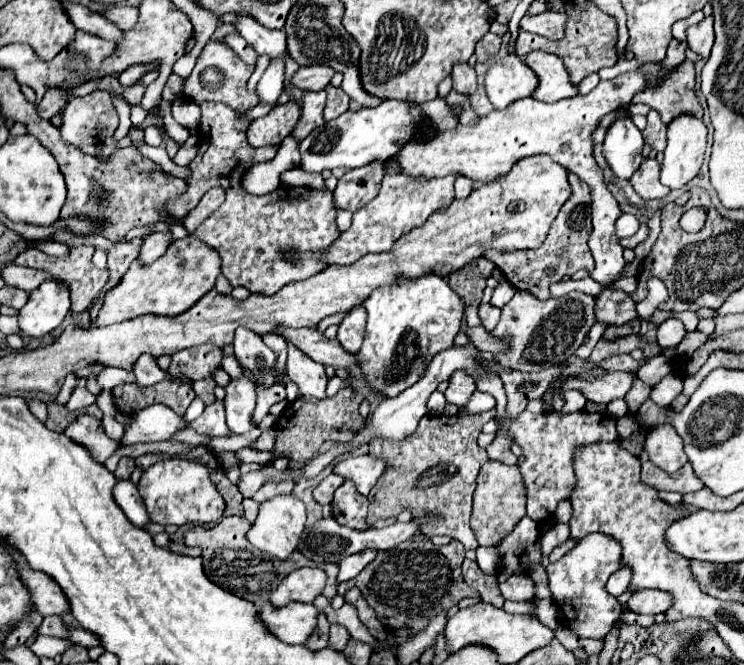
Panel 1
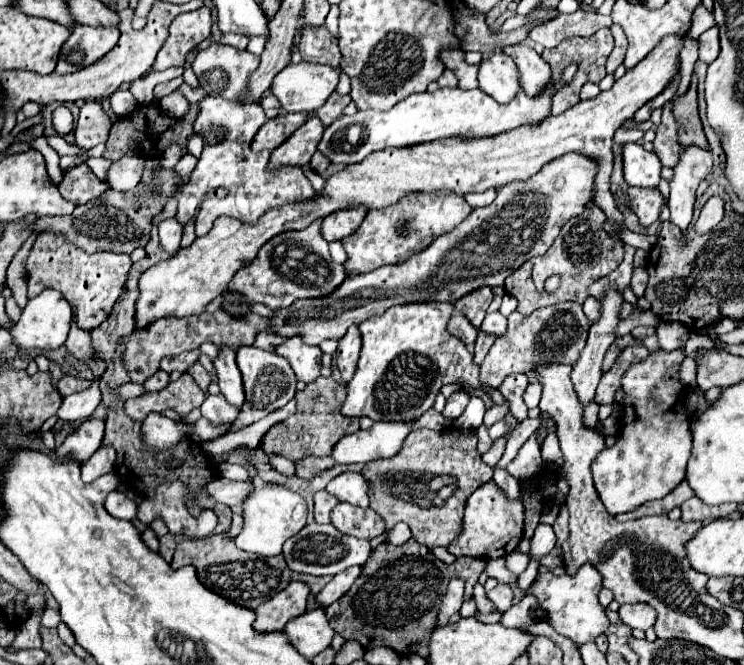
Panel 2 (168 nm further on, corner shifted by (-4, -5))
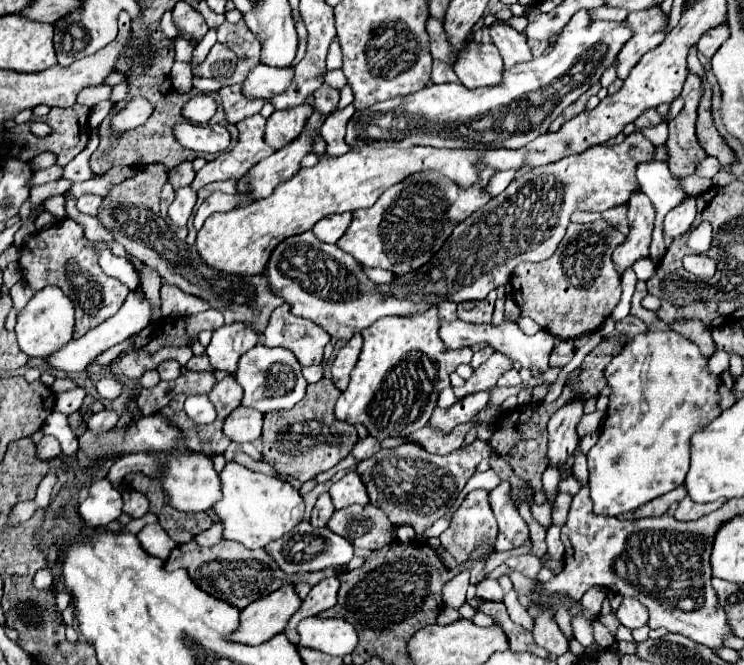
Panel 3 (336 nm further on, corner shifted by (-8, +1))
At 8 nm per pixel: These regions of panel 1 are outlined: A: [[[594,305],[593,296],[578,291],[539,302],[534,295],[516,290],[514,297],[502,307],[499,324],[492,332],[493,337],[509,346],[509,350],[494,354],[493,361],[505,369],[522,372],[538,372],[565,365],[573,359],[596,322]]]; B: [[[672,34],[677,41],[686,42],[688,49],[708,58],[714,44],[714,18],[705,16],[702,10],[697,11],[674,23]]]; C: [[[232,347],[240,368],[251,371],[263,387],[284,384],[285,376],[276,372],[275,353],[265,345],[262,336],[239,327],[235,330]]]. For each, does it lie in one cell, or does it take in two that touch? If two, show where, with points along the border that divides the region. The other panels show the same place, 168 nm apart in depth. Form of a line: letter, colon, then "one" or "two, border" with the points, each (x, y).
A: one
B: two, border (706, 16), (686, 29), (686, 42)
C: one

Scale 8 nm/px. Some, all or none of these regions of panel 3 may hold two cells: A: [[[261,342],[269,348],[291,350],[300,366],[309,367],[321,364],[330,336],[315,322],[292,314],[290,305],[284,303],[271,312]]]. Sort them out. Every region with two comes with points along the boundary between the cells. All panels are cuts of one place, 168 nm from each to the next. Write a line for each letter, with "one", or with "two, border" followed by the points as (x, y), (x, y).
A: one

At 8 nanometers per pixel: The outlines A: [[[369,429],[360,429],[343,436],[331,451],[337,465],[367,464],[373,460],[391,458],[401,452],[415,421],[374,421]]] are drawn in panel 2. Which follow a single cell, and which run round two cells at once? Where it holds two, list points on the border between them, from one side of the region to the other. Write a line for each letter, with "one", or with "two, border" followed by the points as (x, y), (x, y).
A: one

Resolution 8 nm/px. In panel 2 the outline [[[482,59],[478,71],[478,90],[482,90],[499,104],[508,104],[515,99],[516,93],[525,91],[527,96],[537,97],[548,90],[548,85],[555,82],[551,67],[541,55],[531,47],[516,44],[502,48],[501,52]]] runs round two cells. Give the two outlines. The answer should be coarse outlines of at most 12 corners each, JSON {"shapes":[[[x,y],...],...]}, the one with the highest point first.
{"shapes":[[[531,47],[502,48],[519,70],[522,91],[537,97],[555,82],[551,67]],[[501,52],[482,59],[478,90],[499,104],[522,91],[519,70]]]}

